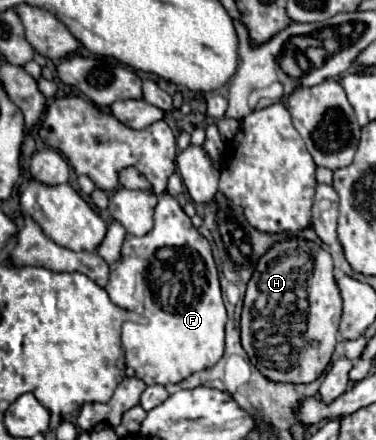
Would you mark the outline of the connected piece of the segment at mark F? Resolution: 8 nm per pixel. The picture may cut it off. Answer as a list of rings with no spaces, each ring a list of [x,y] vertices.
[[[170,194],[160,196],[160,204],[154,214],[154,228],[142,236],[126,236],[122,246],[122,258],[110,266],[110,280],[106,284],[110,300],[146,318],[146,324],[126,322],[122,326],[122,346],[126,350],[126,366],[134,368],[136,376],[148,386],[154,384],[178,384],[184,378],[212,368],[224,354],[224,326],[226,308],[220,294],[218,270],[212,258],[212,248],[208,240],[192,226],[190,218],[184,214],[182,206]]]

